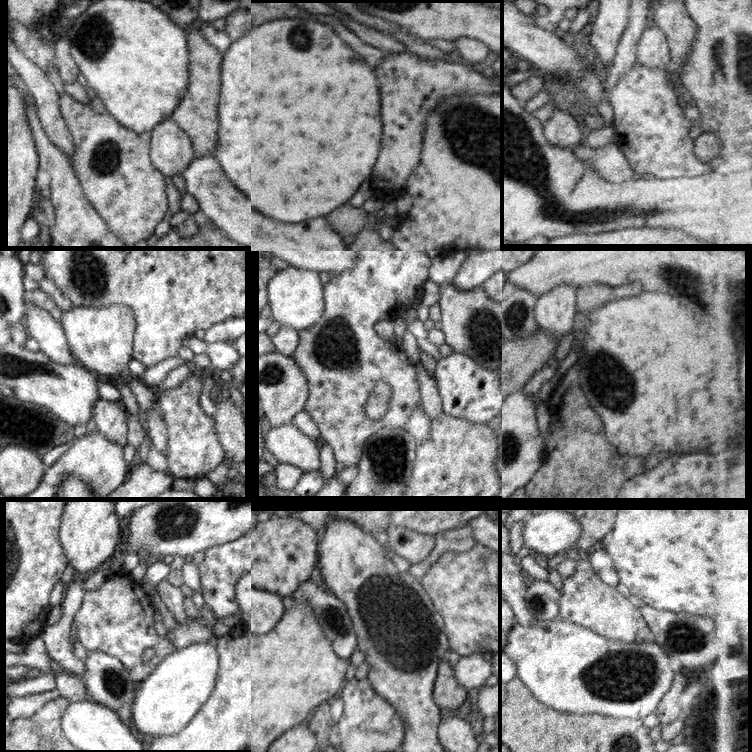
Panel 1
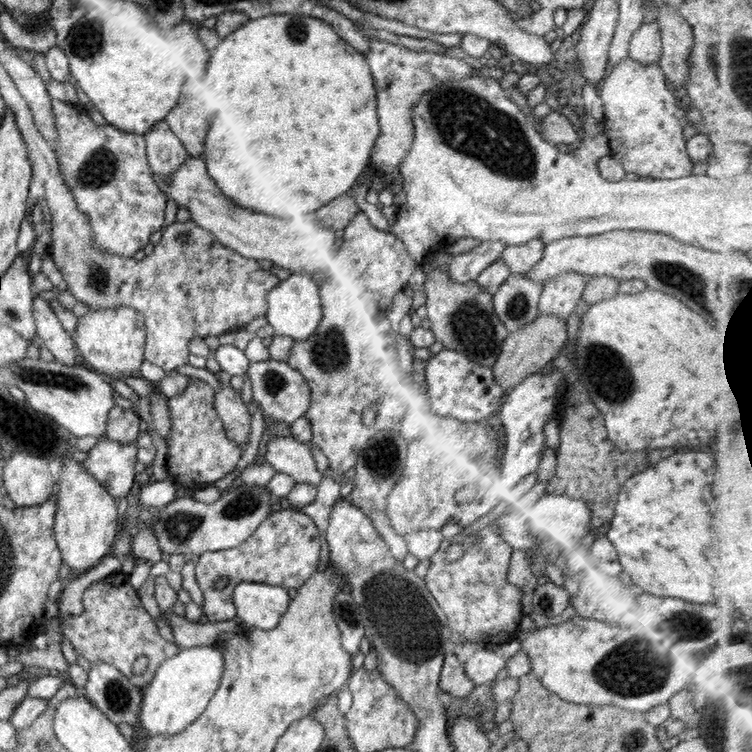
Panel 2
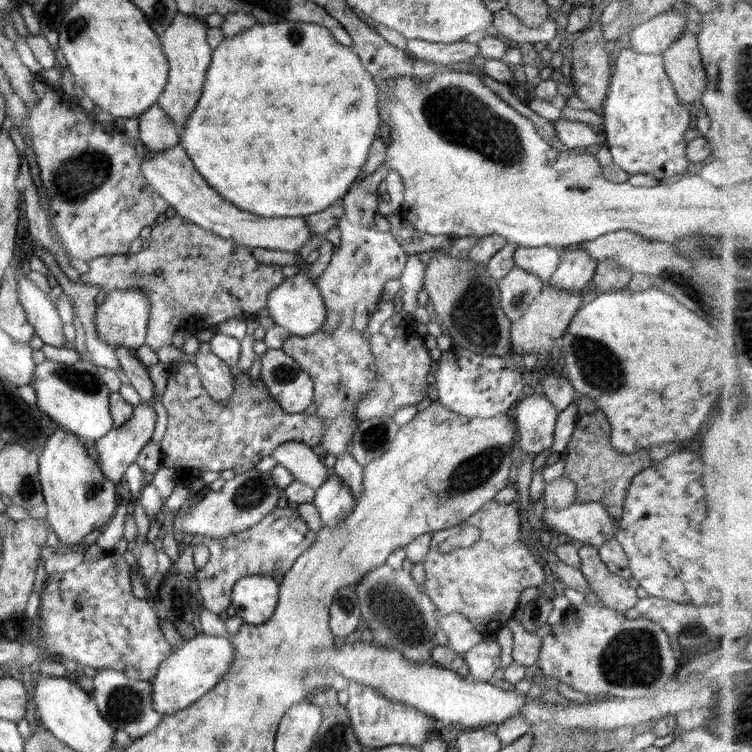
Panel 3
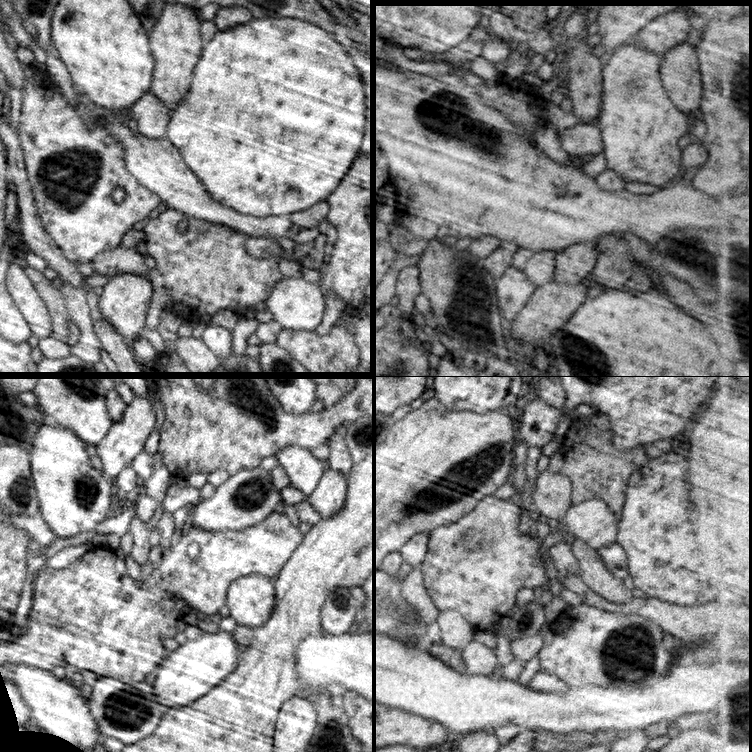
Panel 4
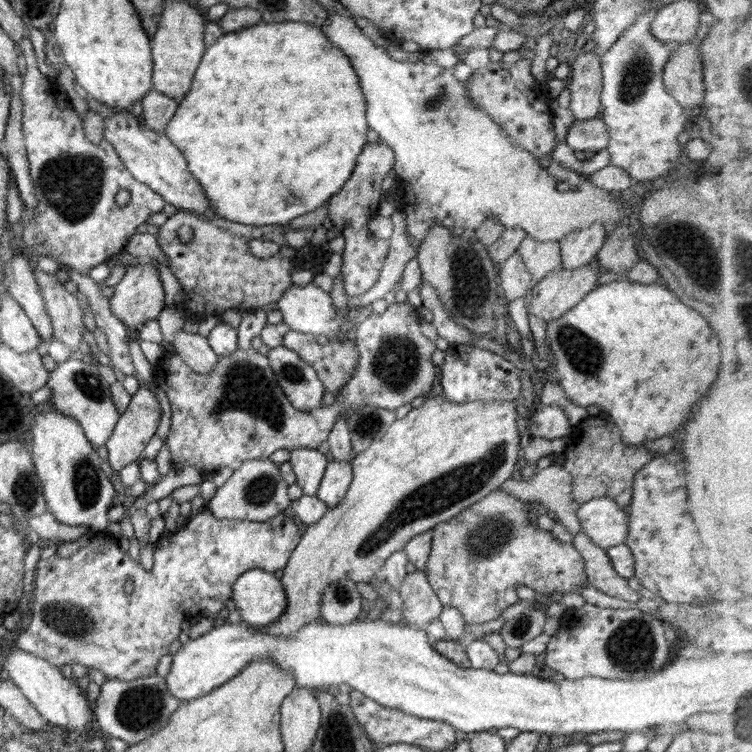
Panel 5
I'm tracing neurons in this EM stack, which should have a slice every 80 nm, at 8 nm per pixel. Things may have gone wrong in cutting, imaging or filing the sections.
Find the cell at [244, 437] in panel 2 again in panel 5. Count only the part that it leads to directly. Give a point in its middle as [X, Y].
[193, 348]

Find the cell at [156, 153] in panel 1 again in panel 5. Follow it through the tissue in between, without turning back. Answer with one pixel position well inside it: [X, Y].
[158, 109]

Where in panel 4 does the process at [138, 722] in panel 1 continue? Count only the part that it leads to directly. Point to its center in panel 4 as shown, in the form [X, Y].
[196, 668]

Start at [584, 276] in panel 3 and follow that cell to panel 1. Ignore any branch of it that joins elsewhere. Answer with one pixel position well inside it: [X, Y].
[555, 311]

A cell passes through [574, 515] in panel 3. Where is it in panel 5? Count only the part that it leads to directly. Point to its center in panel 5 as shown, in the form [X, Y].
[604, 523]

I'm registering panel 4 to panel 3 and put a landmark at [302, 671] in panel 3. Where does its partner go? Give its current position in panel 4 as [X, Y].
[297, 674]

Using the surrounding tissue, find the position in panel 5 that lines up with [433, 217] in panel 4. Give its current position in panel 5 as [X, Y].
[436, 212]

